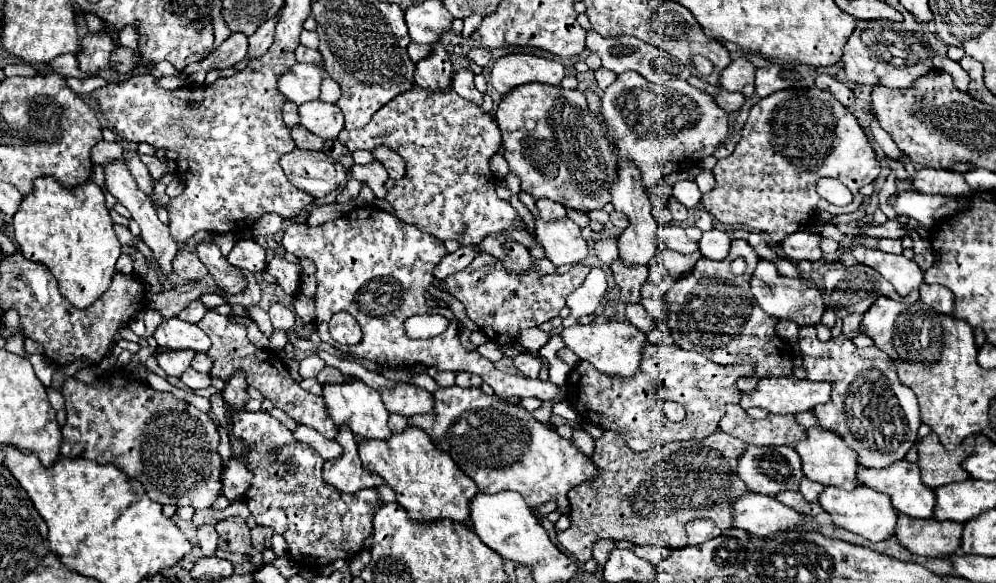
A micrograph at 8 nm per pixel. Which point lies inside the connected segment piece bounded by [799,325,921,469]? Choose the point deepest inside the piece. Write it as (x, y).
(870, 408)

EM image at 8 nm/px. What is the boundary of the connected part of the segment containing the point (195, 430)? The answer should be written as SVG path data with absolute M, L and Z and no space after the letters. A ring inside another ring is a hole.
M119 371L109 379L103 377L95 383L83 383L75 377L67 377L61 385L61 395L65 397L67 423L63 427L63 443L61 455L65 457L85 457L97 463L113 463L139 483L143 483L151 501L161 505L191 505L193 509L207 509L221 493L221 457L219 457L219 433L215 421L199 411L195 405L173 397L171 393L163 393L153 389L147 381L133 379L127 371ZM115 383L119 385L119 391Z

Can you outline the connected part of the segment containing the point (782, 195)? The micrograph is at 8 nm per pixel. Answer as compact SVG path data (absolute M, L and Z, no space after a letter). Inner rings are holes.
M817 87L809 89L809 99L795 91L777 91L765 99L759 99L751 107L735 151L727 159L717 161L713 169L717 185L713 193L703 195L701 203L717 221L767 231L773 243L781 243L789 233L803 229L819 209L825 209L831 215L857 211L863 201L859 189L871 183L879 171L879 161L865 137L865 131L859 127L853 113L849 113L849 109L843 107L833 95ZM819 177L841 179L841 183L853 193L853 201L847 207L835 207L827 203L815 191Z

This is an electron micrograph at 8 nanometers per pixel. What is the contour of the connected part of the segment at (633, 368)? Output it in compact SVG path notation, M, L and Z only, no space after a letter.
M591 323L591 325L575 325L561 331L565 347L575 351L579 359L589 361L597 371L611 377L633 377L639 371L643 349L649 343L647 335L639 331L631 323Z

